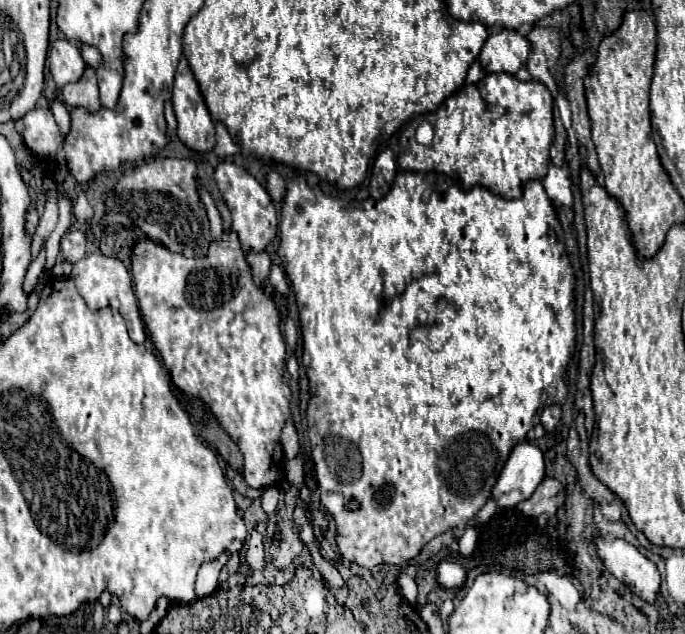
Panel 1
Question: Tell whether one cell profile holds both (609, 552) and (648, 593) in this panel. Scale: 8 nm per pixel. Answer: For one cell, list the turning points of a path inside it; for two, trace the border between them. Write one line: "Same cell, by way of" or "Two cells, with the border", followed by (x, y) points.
Same cell, by way of (646, 589)

